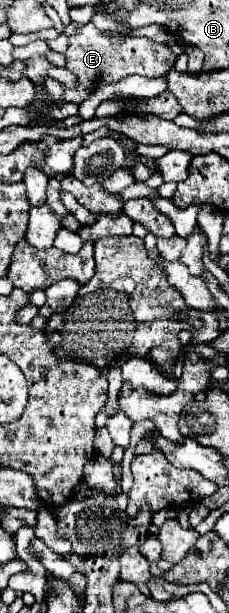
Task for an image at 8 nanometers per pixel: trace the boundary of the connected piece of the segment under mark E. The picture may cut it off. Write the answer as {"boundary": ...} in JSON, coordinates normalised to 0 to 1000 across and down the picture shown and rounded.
{"boundary":[[[402,36],[367,39],[358,46],[341,46],[341,52],[297,62],[297,82],[288,82],[279,91],[288,91],[288,111],[332,124],[332,137],[341,137],[341,140],[332,140],[332,144],[288,144],[288,140],[279,140],[288,150],[271,153],[262,163],[236,163],[236,160],[210,153],[210,147],[192,144],[192,131],[210,127],[210,111],[227,108],[227,104],[210,101],[210,95],[201,95],[201,91],[140,91],[140,95],[114,98],[114,117],[105,117],[105,121],[114,121],[157,140],[183,140],[192,166],[201,166],[201,170],[236,170],[236,173],[271,173],[279,166],[349,170],[349,166],[367,166],[367,163],[384,160],[393,152],[419,148],[402,140],[424,140],[428,145],[428,137],[515,134],[515,131],[533,131],[533,127],[550,127],[550,124],[576,124],[576,121],[611,121],[611,124],[646,124],[646,127],[690,127],[690,124],[734,121],[734,117],[751,114],[760,101],[769,101],[769,91],[760,91],[760,88],[742,85],[742,78],[716,75],[716,72],[681,72],[672,65],[646,65],[646,62],[576,62],[576,59],[559,59],[559,62],[480,62],[480,59],[463,59],[445,49],[428,49]]]}

